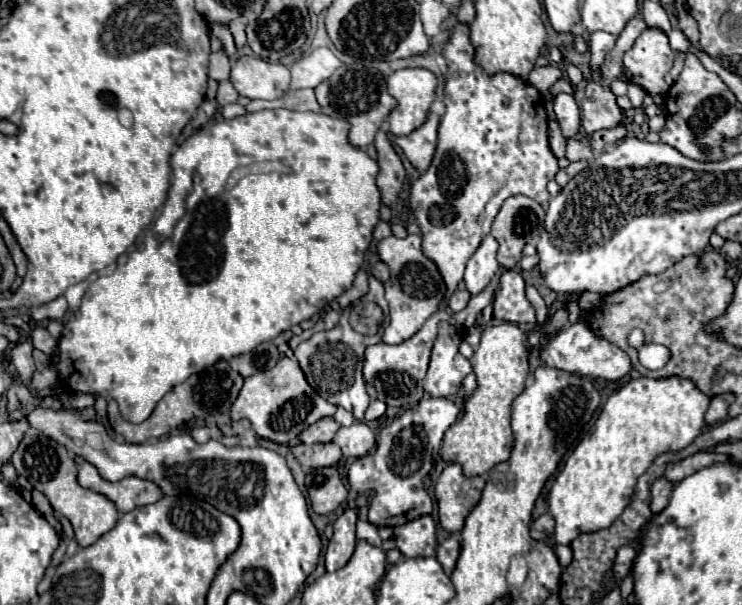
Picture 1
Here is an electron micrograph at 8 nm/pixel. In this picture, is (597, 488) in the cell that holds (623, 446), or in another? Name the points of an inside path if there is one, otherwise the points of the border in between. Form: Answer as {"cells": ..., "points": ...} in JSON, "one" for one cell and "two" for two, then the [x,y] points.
{"cells":"one","points":[[605,465]]}

